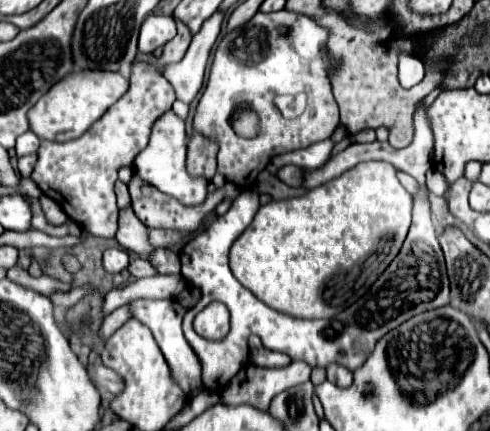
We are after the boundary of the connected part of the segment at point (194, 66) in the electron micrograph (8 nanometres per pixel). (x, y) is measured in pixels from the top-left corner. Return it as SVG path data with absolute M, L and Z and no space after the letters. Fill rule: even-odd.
M213 13L203 23L201 31L193 37L185 57L175 65L165 67L165 79L173 85L177 99L187 105L197 97L199 89L203 87L209 53L221 31L221 21L223 21L223 13Z

